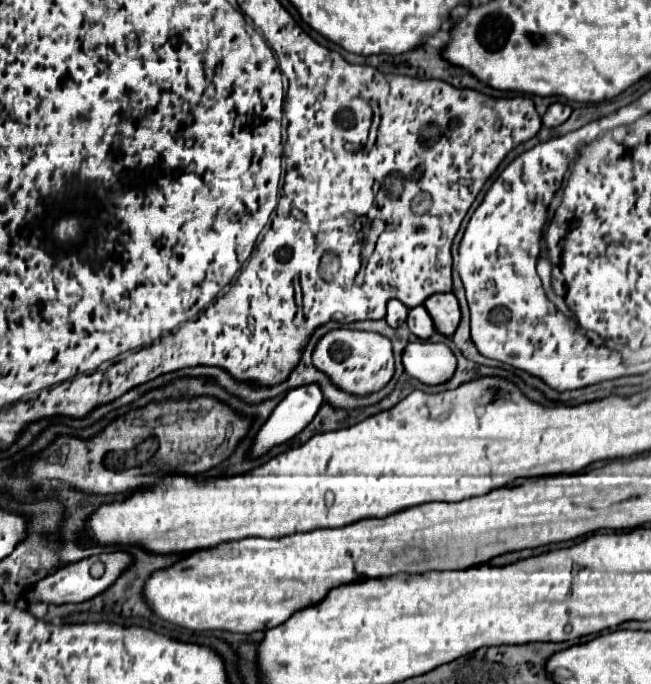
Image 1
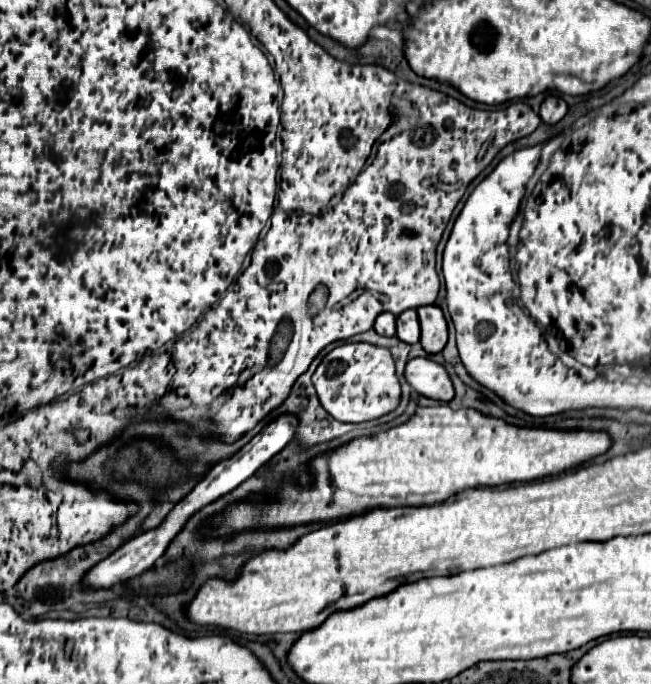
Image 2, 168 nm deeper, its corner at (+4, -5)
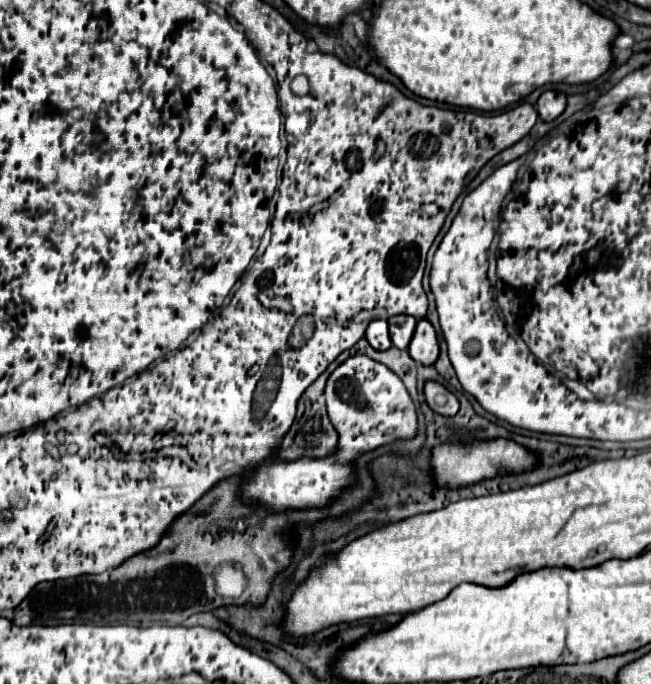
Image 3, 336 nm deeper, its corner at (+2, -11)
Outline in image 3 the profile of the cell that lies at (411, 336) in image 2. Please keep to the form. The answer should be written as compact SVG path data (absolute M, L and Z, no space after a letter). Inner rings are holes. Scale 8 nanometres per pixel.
M395 315L393 319L389 319L389 333L391 333L391 341L395 347L399 347L399 349L409 347L411 339L413 339L415 323L417 323L417 319L411 315Z

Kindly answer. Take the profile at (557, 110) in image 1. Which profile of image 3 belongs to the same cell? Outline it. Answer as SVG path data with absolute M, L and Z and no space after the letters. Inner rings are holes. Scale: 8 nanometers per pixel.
M545 91L539 101L537 101L537 111L539 111L539 117L549 123L549 121L555 121L563 111L565 111L565 95L563 93L557 93L557 91Z

